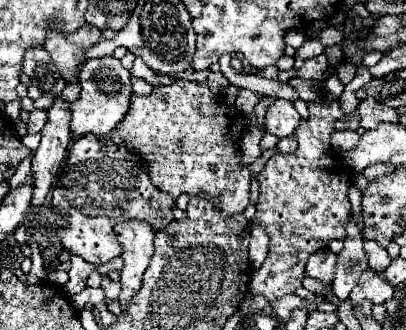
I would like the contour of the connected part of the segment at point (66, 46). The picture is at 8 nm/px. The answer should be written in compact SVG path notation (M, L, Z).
M83 25L81 29L77 29L71 35L53 33L53 29L51 29L51 31L47 31L47 41L43 43L43 47L53 57L53 63L57 67L57 71L63 75L63 79L67 83L71 83L77 79L75 71L81 67L83 53L91 45L99 43L101 39L103 39L101 31L95 27L89 27L89 25Z

